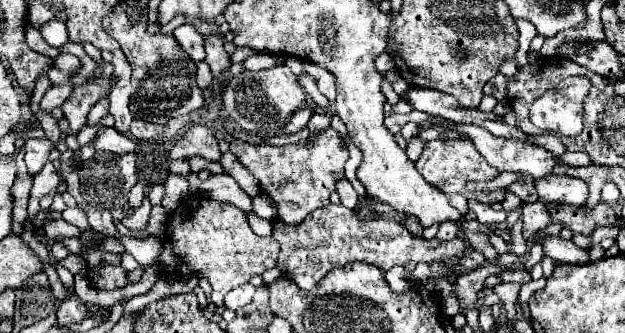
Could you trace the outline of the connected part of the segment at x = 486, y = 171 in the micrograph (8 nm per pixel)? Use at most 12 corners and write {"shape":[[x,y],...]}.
{"shape":[[432,140],[416,162],[444,194],[504,200],[466,190],[466,182],[498,176],[472,140]]}

